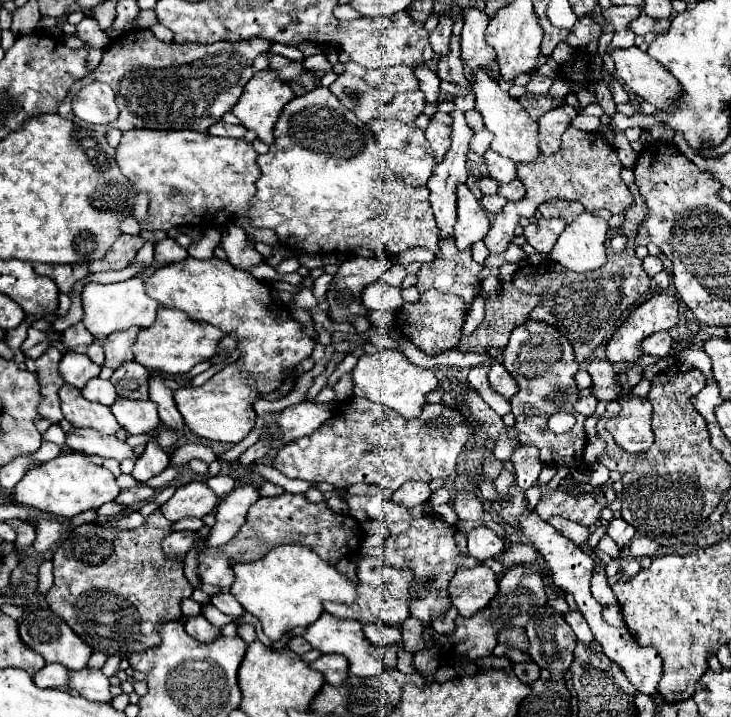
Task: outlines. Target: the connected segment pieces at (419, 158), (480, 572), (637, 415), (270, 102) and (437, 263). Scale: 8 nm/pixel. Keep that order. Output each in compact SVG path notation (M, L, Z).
M375 117L369 121L369 127L377 133L377 145L379 145L379 151L383 153L389 169L399 175L407 185L413 185L413 187L425 187L431 173L435 171L435 155L427 143L427 137L425 137L425 131L415 127L415 123L401 123L397 119L381 119L381 117Z
M485 565L473 569L459 569L449 583L451 603L457 607L459 615L469 617L475 611L487 607L487 603L499 591L499 577Z
M629 393L629 399L621 399L621 413L607 423L607 431L615 437L617 445L629 453L647 451L653 445L651 431L651 403Z
M273 69L257 71L251 81L245 85L245 91L233 115L239 117L241 125L257 131L257 137L265 143L273 143L273 125L281 115L285 103L295 97L291 87L277 77Z
M439 239L439 253L431 263L423 263L417 273L417 291L425 293L437 289L443 293L455 293L463 301L471 303L479 289L479 273L483 265L473 261L471 249L457 249L455 239Z

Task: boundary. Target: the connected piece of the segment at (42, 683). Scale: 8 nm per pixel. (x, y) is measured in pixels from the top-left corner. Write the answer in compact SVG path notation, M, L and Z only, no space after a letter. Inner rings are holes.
M47 663L37 675L35 683L43 689L67 689L69 683L69 669L61 663Z

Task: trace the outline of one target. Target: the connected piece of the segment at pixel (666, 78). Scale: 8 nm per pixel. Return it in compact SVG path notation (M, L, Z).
M639 47L611 49L607 53L615 61L617 77L657 109L667 111L681 95L681 87L673 75Z

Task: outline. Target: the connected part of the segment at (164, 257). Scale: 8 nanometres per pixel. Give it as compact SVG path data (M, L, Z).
M161 239L155 243L155 261L159 265L167 265L167 263L175 263L187 257L187 251L179 247L179 243L175 239Z

